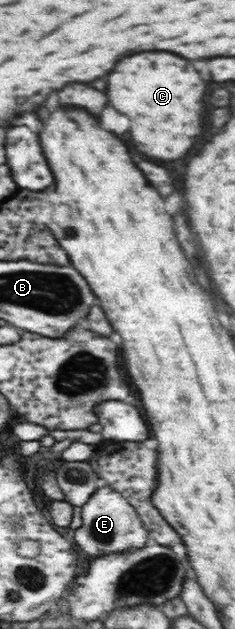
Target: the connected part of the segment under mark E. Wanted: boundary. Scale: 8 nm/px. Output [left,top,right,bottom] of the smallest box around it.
[73,486,149,557]

